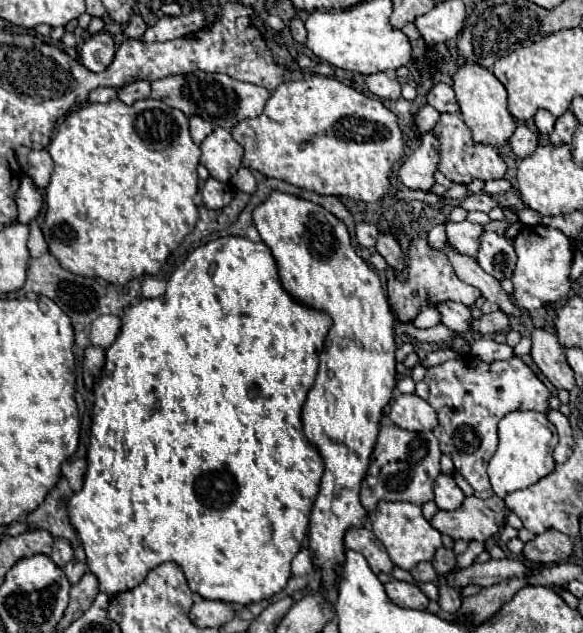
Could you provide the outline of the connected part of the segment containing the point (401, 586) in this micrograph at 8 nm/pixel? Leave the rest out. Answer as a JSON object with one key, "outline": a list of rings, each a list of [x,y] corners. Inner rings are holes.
{"outline":[[[390,578],[390,580],[384,584],[384,588],[386,588],[388,598],[390,598],[396,606],[400,606],[400,608],[426,610],[426,606],[428,606],[428,598],[426,598],[426,594],[418,588],[418,584]]]}

